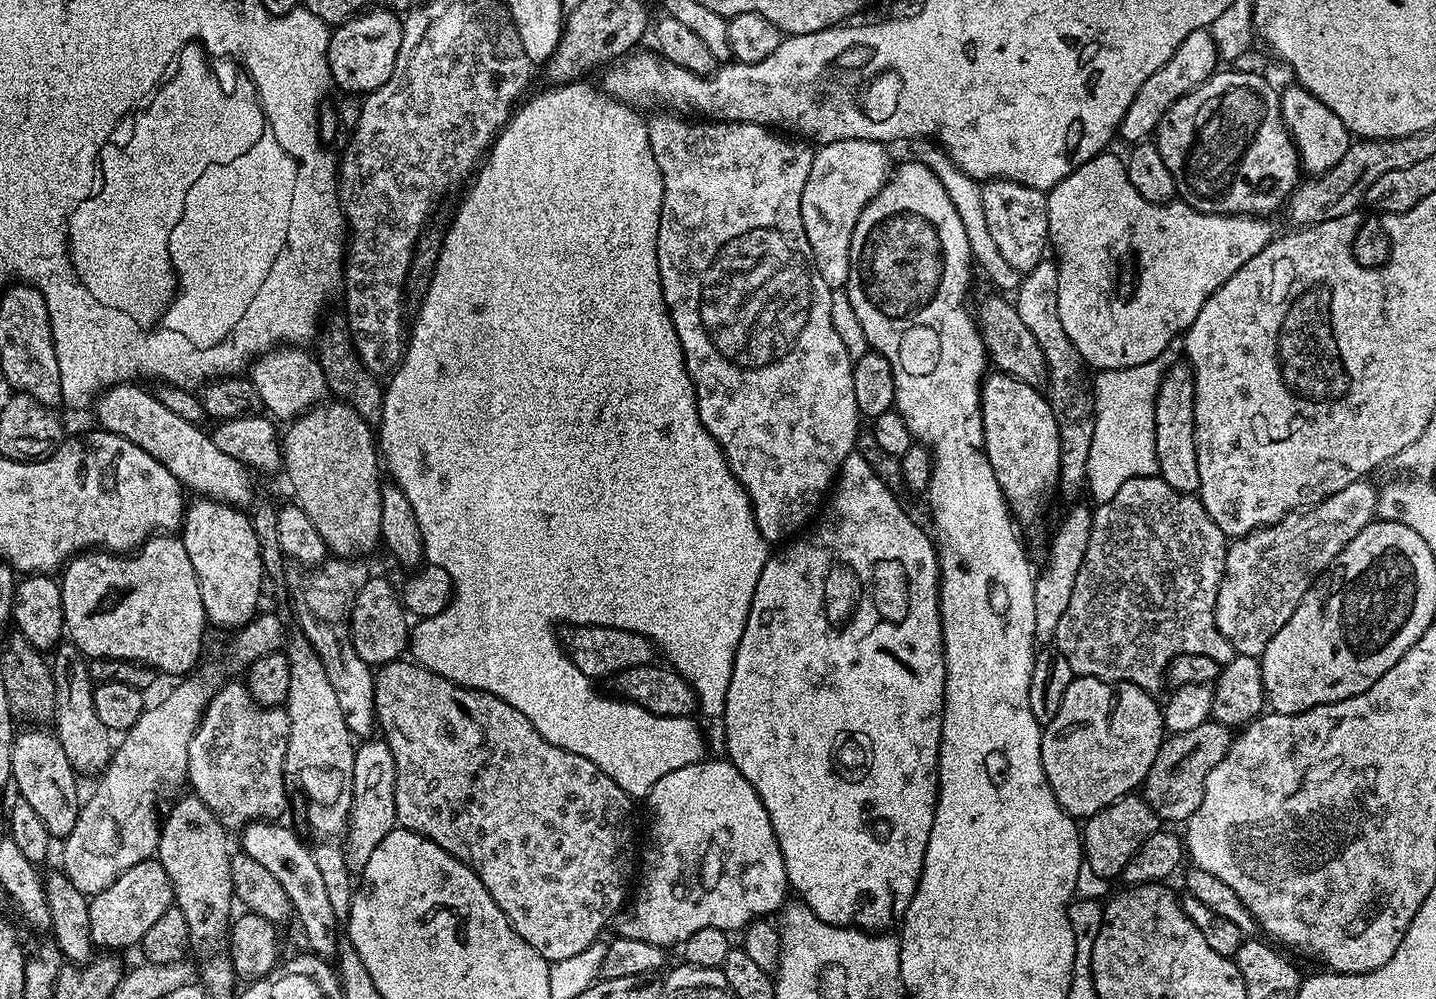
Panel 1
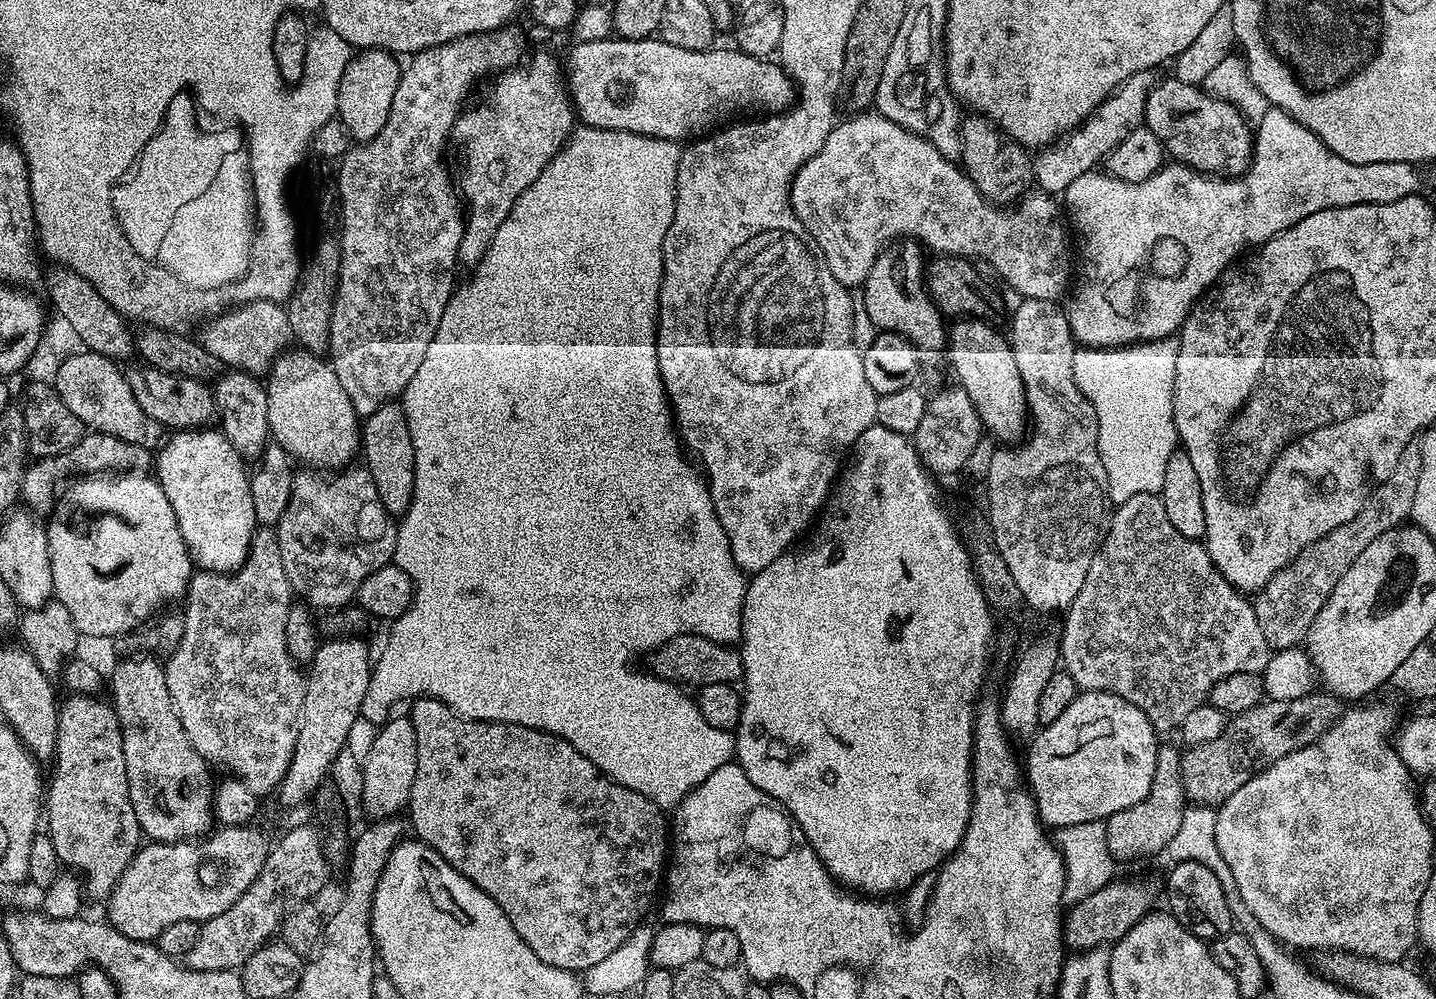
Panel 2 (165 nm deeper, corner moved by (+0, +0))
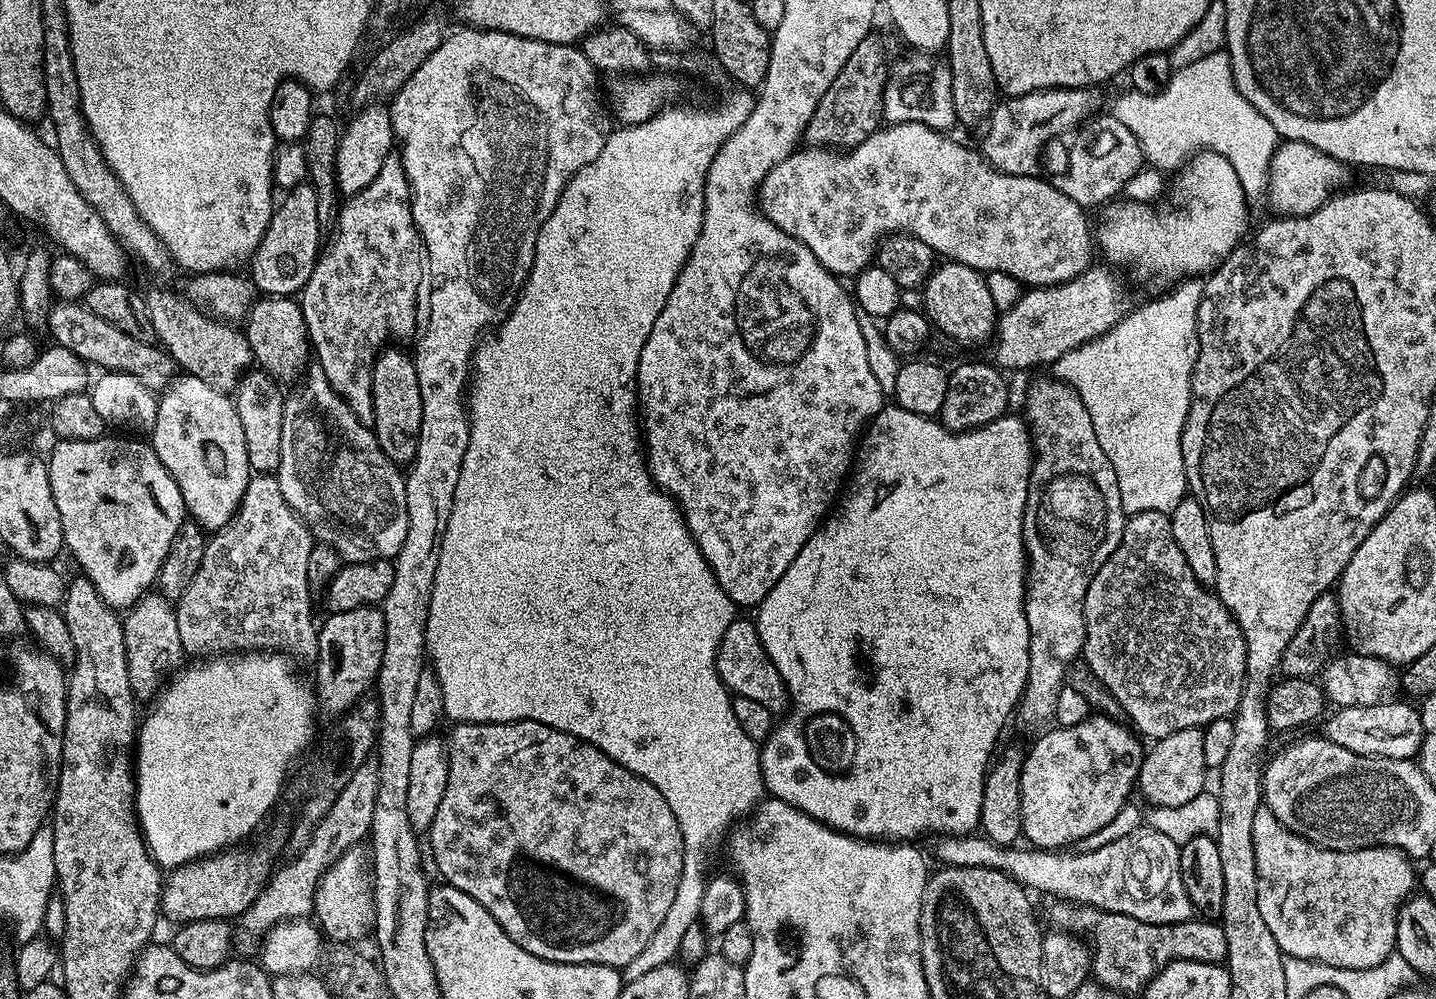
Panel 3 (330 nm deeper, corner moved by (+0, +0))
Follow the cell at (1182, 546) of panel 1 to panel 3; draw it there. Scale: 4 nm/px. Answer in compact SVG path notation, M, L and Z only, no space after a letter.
M1134 512L1125 519L1122 538L1118 542L1114 554L1110 554L1108 561L1096 571L1086 590L1084 621L1086 622L1086 638L1082 653L1083 663L1097 675L1098 681L1102 682L1106 690L1121 704L1123 715L1127 717L1131 727L1141 737L1149 736L1149 741L1155 742L1166 738L1166 734L1174 734L1174 730L1203 728L1212 720L1223 720L1235 713L1242 698L1244 681L1248 679L1246 642L1242 638L1242 630L1238 626L1238 622L1232 617L1226 605L1220 601L1220 597L1216 595L1215 591L1200 584L1198 578L1194 578L1194 570L1190 570L1190 562L1186 562L1186 557L1183 556L1178 542L1174 542L1174 530L1169 513Z

